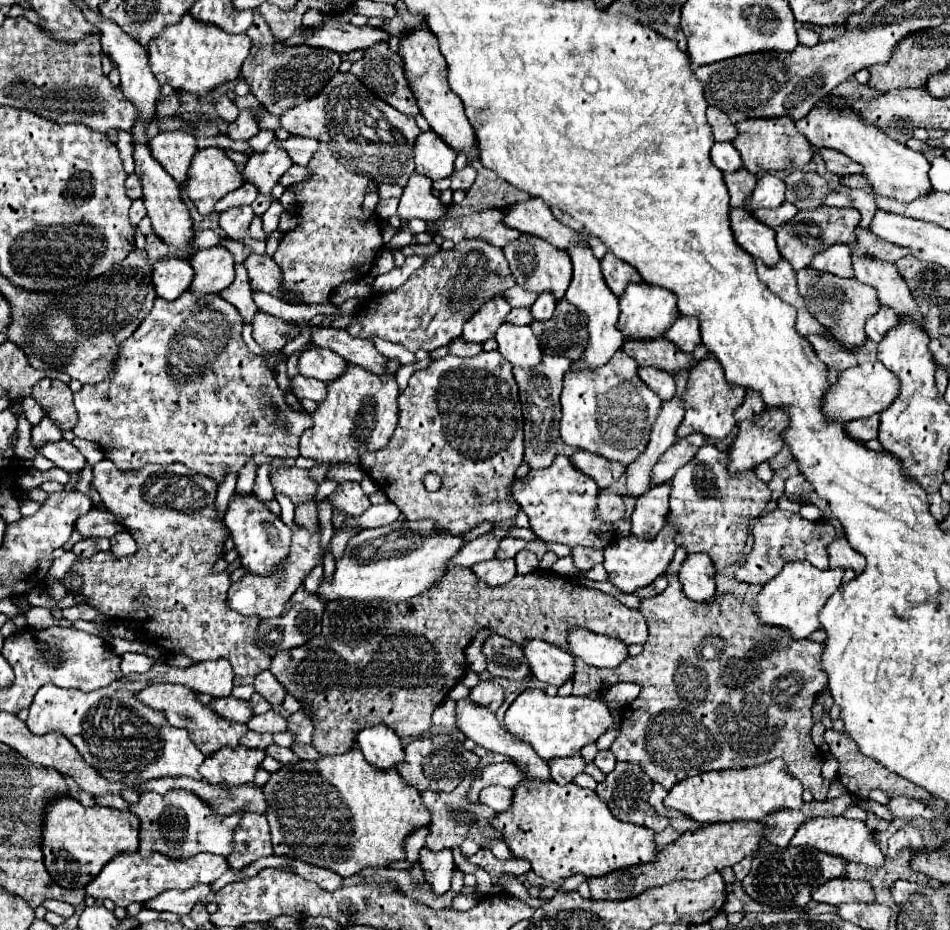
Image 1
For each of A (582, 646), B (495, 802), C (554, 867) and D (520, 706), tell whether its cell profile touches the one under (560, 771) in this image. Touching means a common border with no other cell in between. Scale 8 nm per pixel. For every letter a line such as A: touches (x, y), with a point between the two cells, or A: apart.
A: apart
B: apart
C: touches (560, 783)
D: touches (563, 757)

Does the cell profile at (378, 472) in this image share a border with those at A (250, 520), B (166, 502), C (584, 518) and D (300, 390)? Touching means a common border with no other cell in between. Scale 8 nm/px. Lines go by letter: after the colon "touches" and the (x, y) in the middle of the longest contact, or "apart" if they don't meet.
A: apart
B: apart
C: touches (513, 496)
D: apart

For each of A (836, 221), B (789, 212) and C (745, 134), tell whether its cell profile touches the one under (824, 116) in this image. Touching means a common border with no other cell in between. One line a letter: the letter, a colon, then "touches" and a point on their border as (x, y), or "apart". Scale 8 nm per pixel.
A: apart
B: apart
C: touches (804, 136)

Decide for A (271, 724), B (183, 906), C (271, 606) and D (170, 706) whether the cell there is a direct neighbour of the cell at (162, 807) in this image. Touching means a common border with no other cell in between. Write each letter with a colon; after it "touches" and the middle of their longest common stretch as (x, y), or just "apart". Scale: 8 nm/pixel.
A: apart
B: apart
C: apart
D: apart

